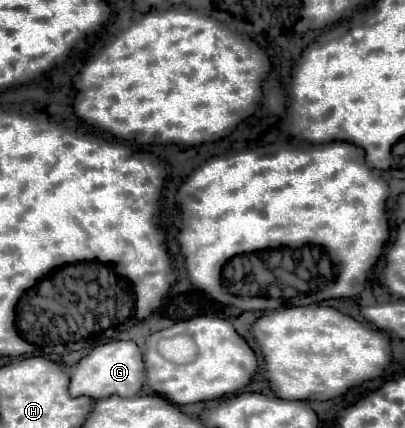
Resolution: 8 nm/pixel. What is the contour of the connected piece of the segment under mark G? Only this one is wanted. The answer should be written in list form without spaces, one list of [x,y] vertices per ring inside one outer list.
[[[118,340],[96,346],[70,372],[70,394],[90,396],[94,400],[108,396],[136,396],[144,386],[144,358],[142,350],[132,340]]]

